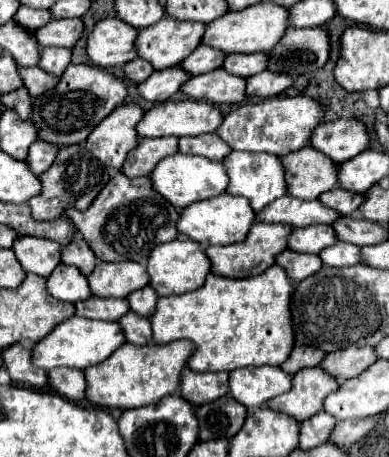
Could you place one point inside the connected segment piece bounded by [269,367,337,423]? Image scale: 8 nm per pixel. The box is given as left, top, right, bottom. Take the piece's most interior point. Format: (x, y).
(310, 386)

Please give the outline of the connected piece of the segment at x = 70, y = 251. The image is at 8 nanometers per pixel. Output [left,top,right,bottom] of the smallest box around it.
[61,237,97,275]

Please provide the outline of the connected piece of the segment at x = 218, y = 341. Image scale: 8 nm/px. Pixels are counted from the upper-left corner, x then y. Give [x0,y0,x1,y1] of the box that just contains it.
[151,265,293,371]

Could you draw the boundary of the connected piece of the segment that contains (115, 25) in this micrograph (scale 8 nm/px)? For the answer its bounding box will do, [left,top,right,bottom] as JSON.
[87,17,137,67]

